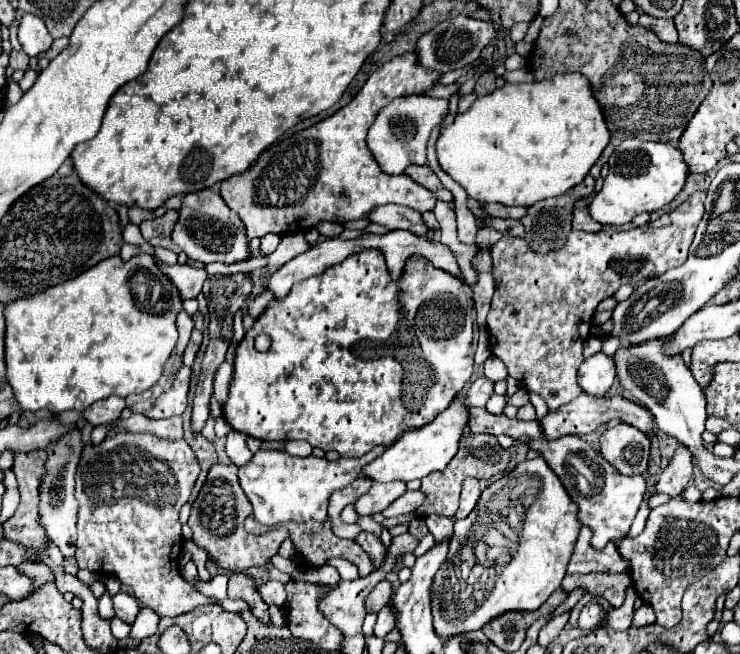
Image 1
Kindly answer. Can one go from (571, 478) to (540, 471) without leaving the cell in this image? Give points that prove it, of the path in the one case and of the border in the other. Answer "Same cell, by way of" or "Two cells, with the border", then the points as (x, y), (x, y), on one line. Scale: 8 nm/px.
Two cells, with the border (541, 457), (544, 457), (548, 466), (554, 470), (557, 477), (560, 477), (562, 484), (564, 484), (565, 489), (568, 491), (569, 497), (572, 498)

